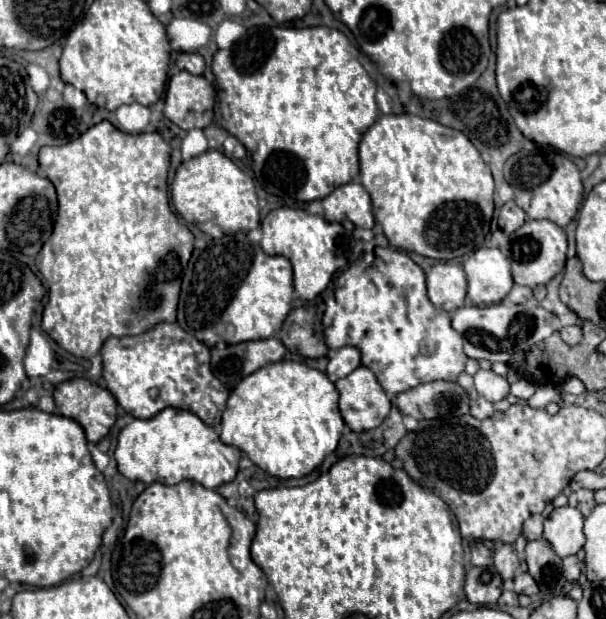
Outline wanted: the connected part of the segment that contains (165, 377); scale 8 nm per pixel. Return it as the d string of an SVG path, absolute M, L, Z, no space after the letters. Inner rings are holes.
M160 323L136 337L110 337L102 345L102 377L118 405L136 419L150 419L166 407L198 415L206 425L218 427L228 387L210 369L210 351L178 323Z

